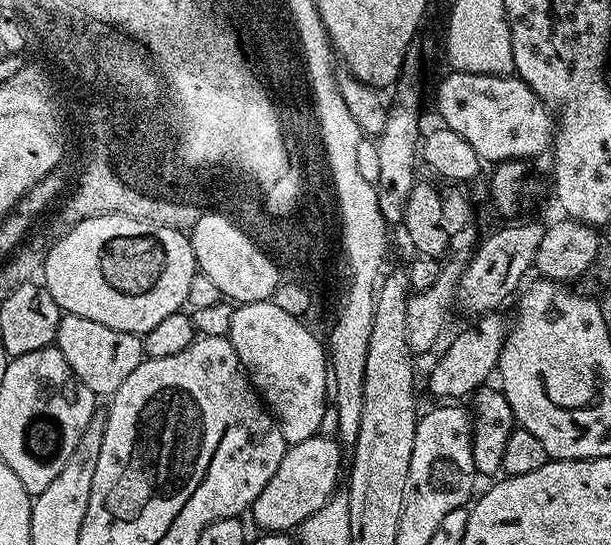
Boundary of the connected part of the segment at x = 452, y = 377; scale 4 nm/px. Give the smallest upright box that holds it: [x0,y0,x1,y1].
[430,310,508,398]

